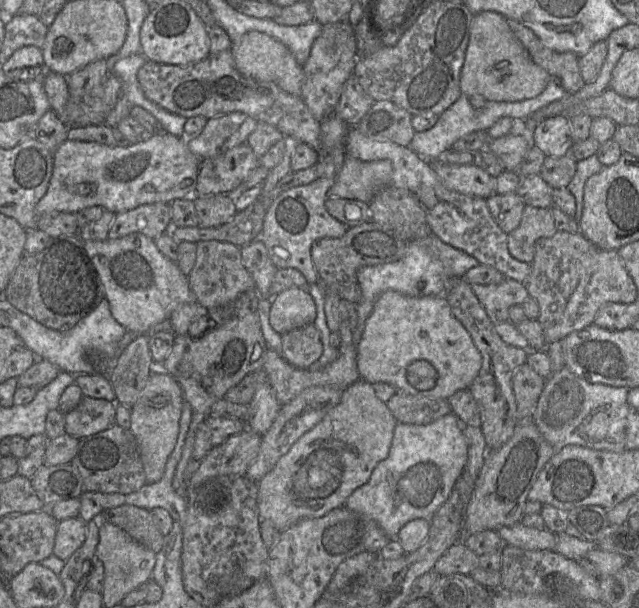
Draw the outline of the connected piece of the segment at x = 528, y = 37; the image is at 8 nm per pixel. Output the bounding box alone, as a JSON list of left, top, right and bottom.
[507,19,585,93]

